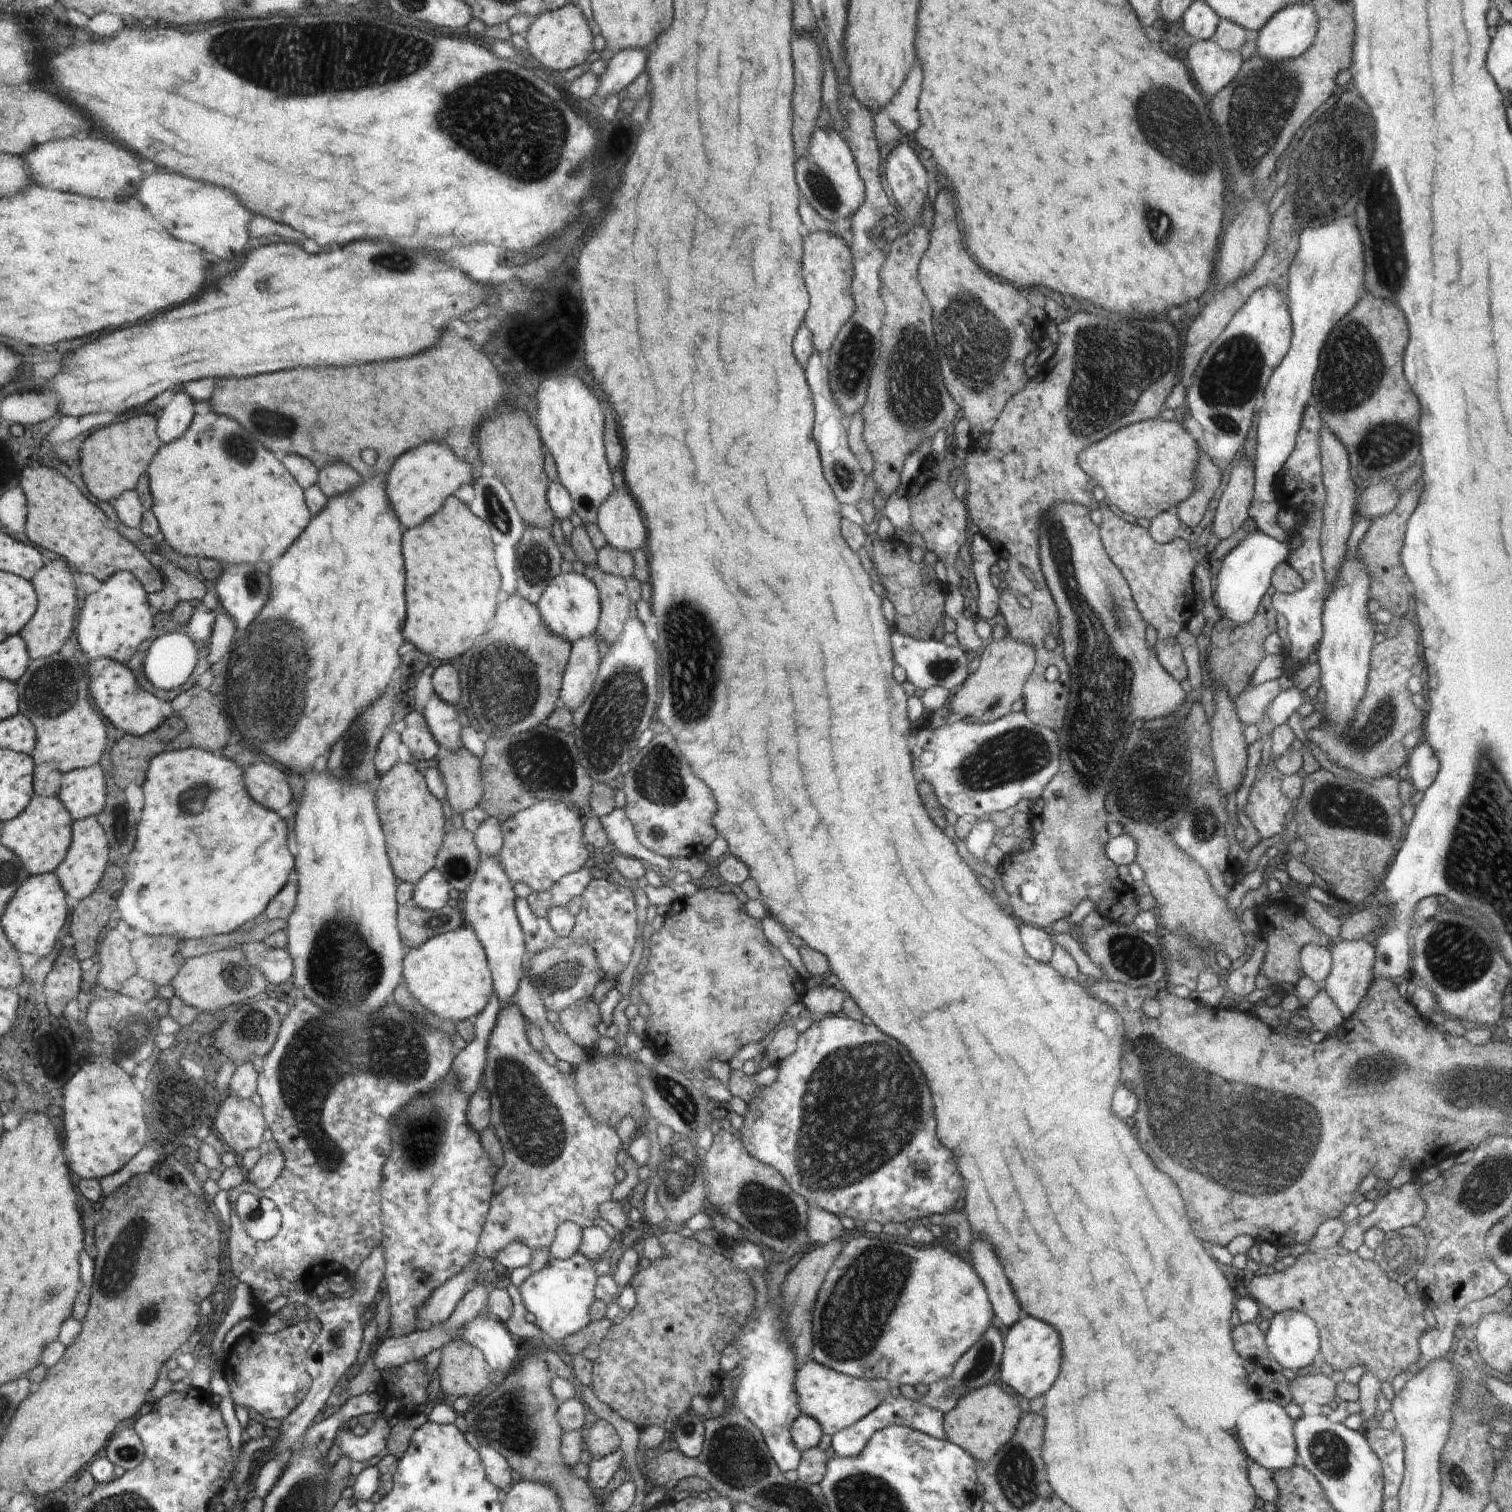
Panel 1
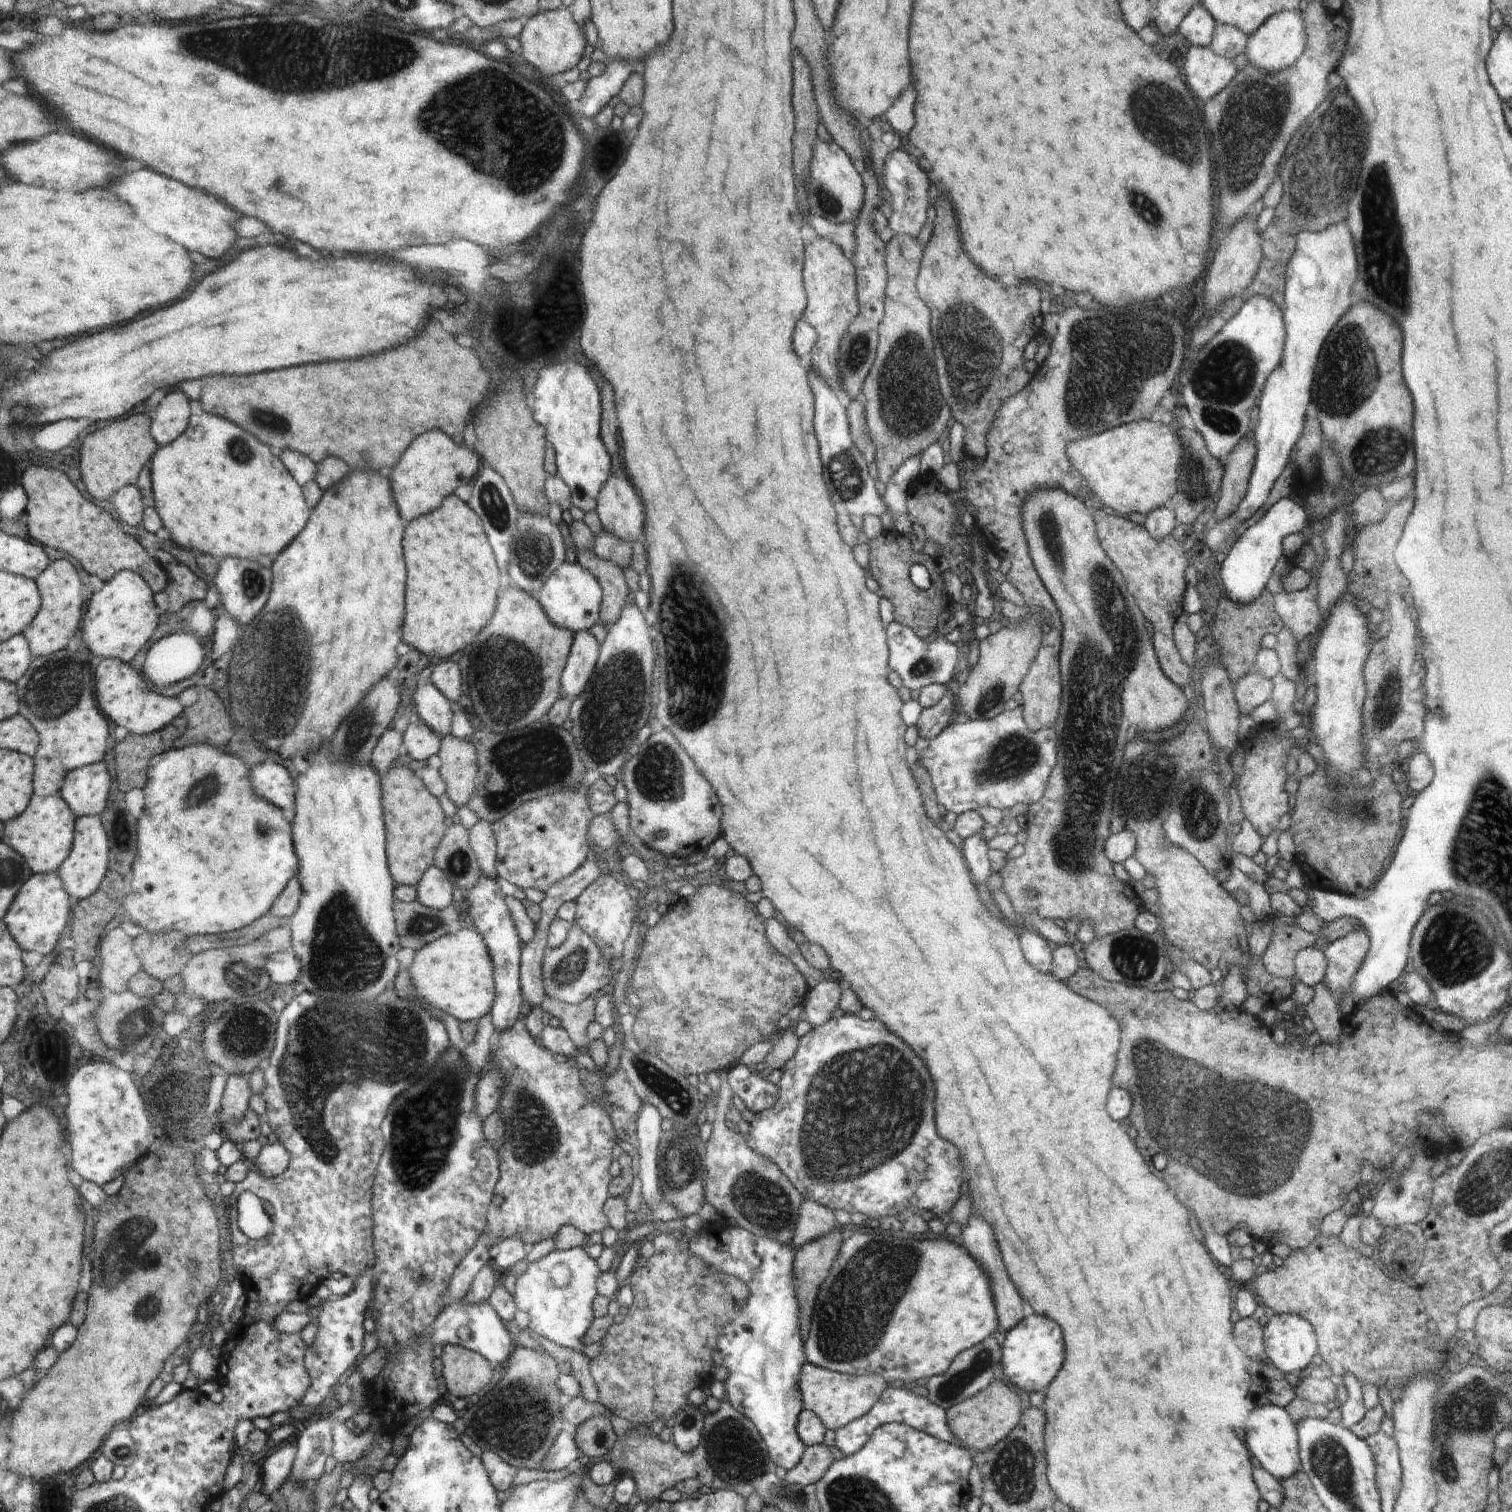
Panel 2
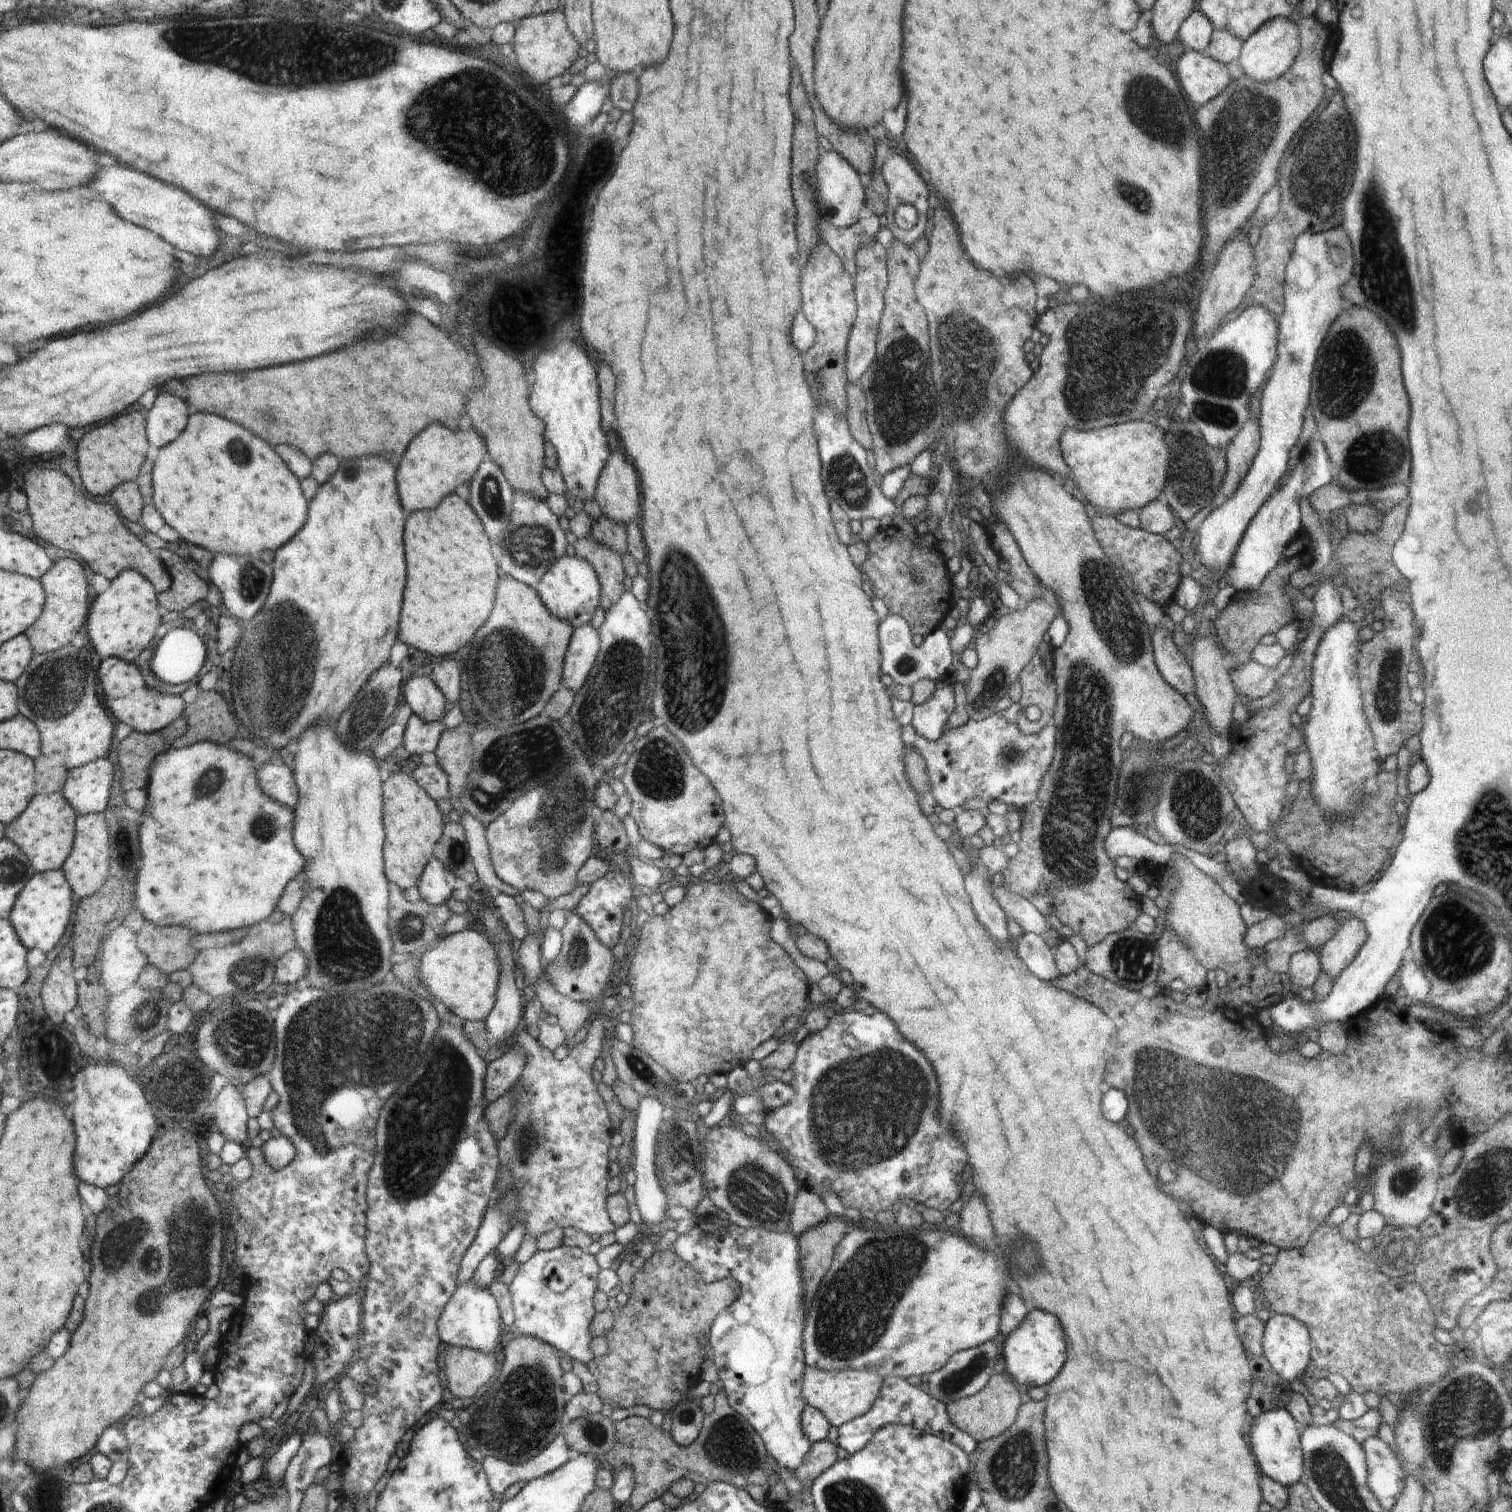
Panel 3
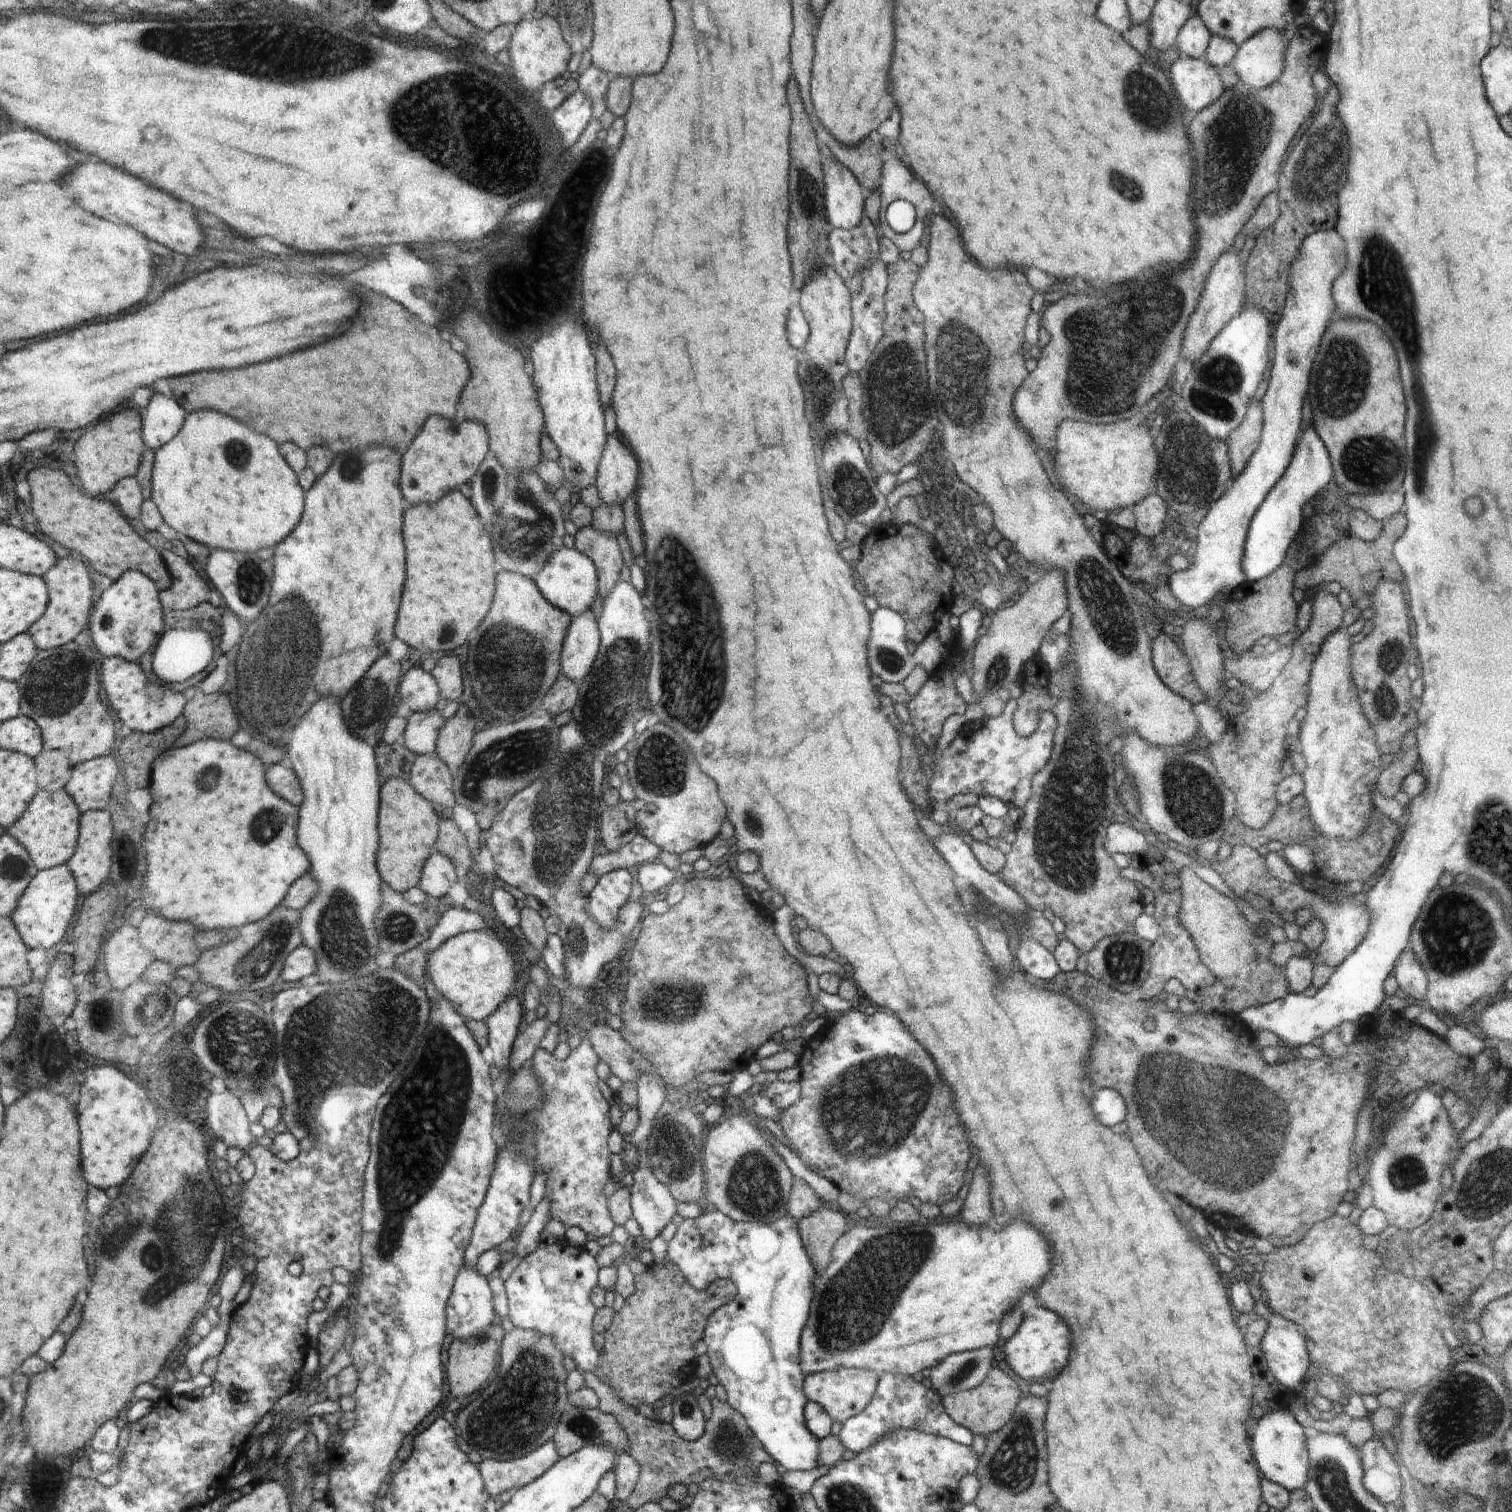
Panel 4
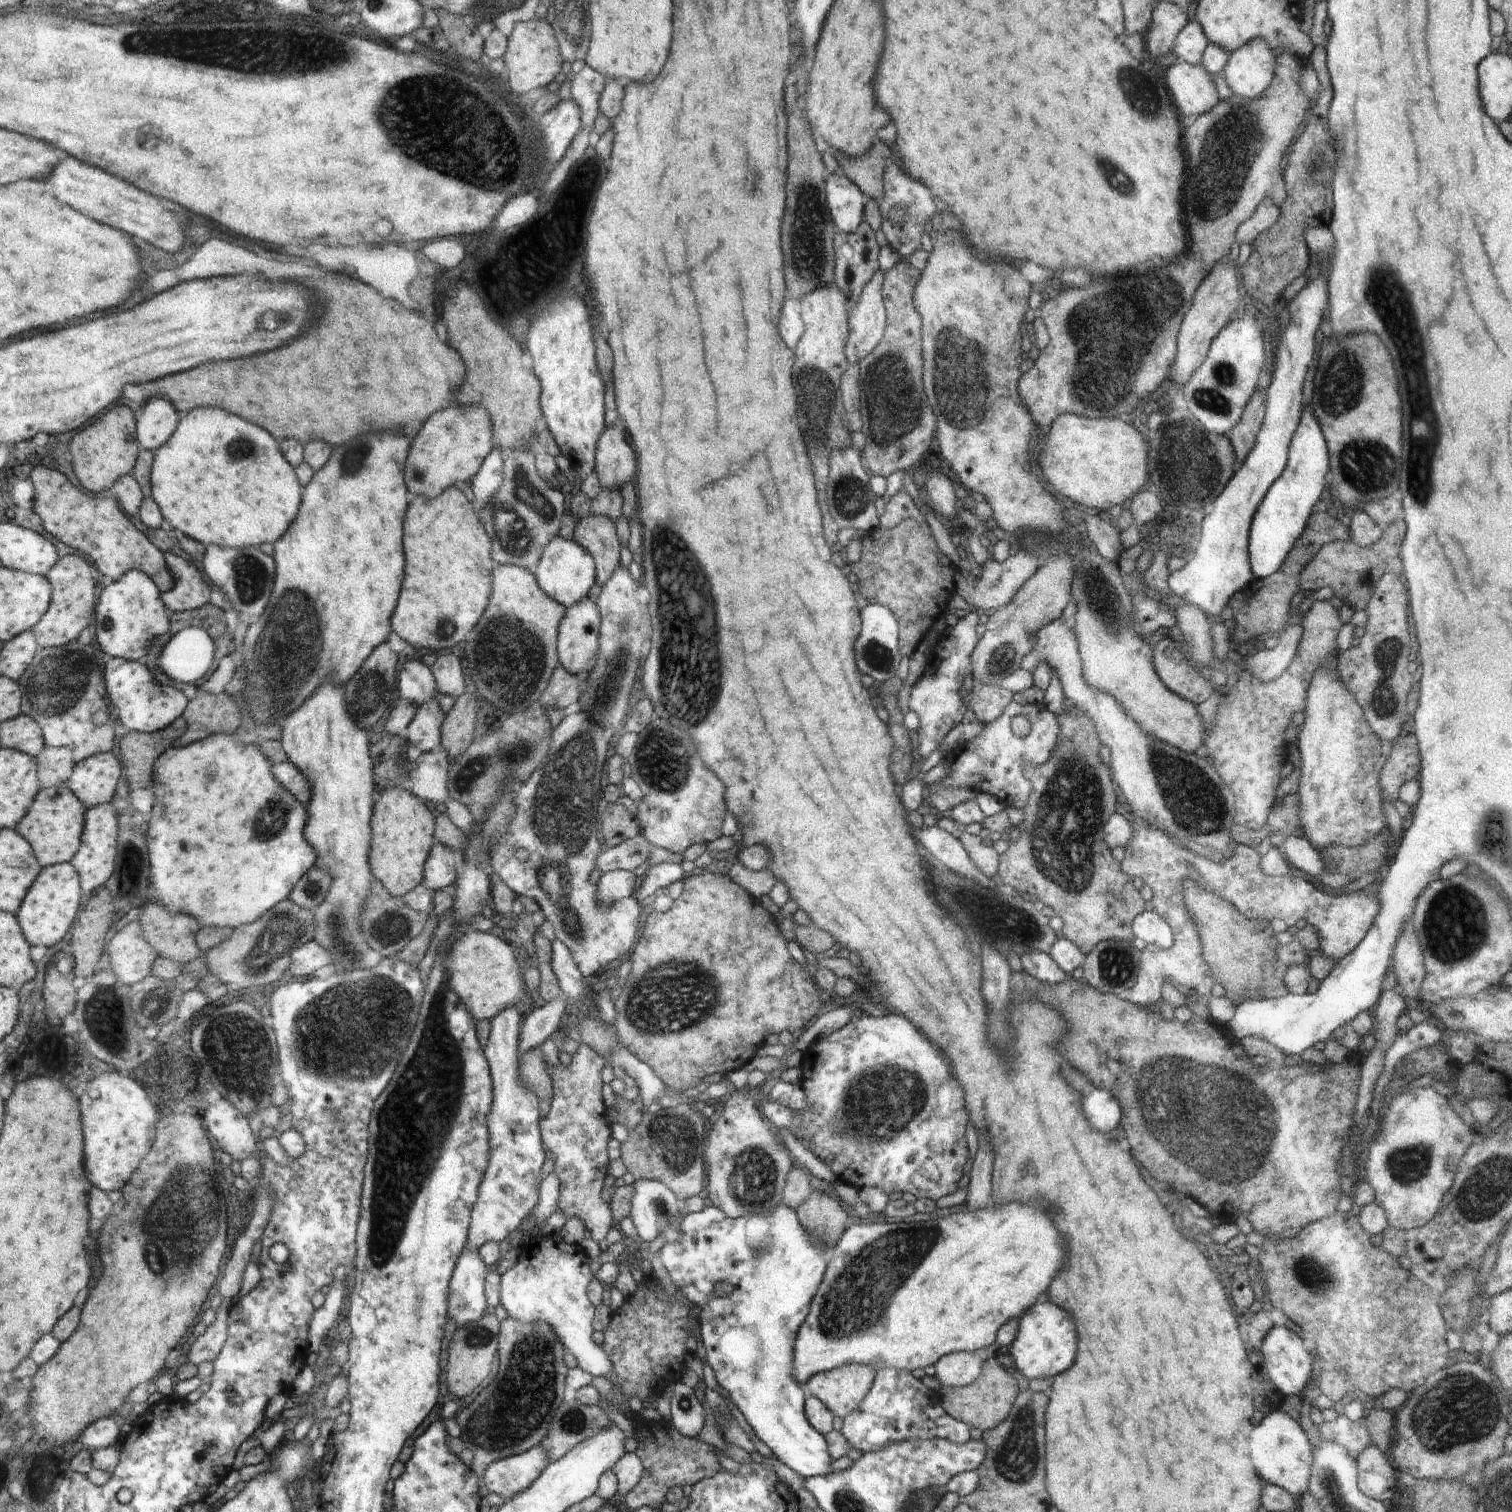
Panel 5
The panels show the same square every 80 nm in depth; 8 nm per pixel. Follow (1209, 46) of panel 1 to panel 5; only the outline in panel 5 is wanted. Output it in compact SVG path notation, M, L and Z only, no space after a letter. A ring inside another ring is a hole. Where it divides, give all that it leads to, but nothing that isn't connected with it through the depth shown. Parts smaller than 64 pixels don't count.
M1179 60L1166 72L1166 84L1178 108L1178 118L1196 118L1218 104L1212 75L1200 63Z

